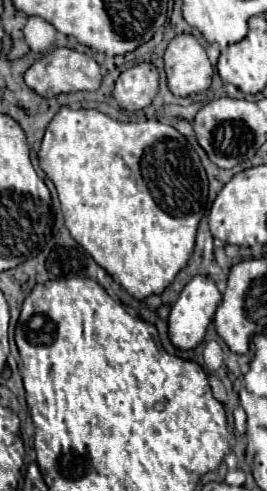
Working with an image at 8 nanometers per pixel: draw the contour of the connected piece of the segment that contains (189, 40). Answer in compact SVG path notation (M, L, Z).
M178 34L164 52L168 88L174 96L190 96L208 90L212 64L206 50L192 34Z

